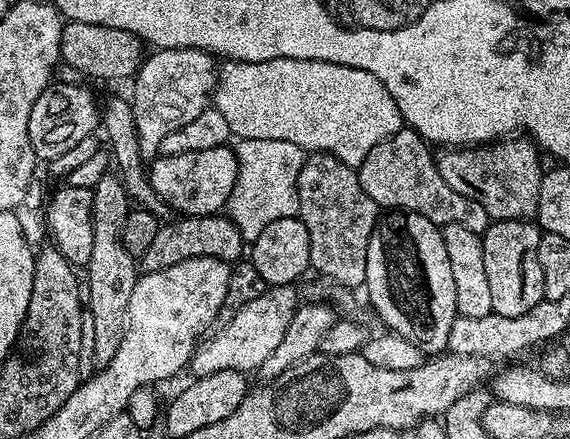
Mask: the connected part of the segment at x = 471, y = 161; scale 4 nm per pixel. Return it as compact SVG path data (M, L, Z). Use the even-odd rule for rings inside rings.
M501 138L490 144L448 148L436 156L438 174L458 194L474 198L486 210L489 221L532 220L538 210L538 190L545 165L540 165L541 149L528 138Z

